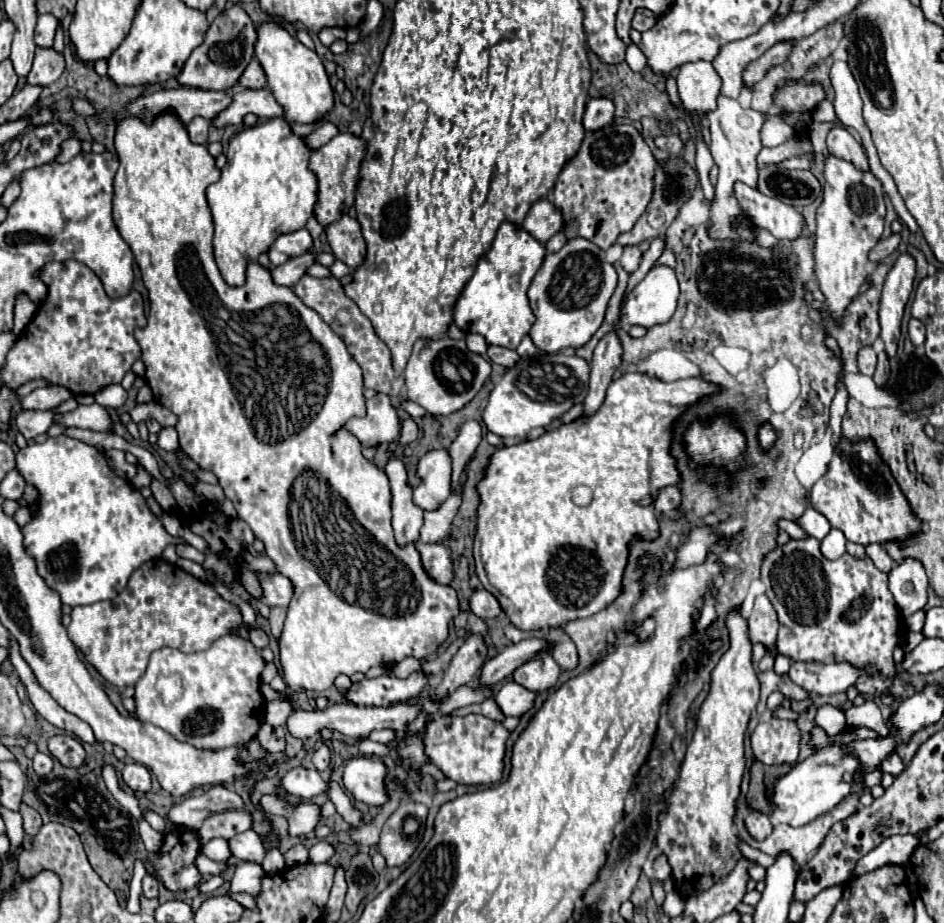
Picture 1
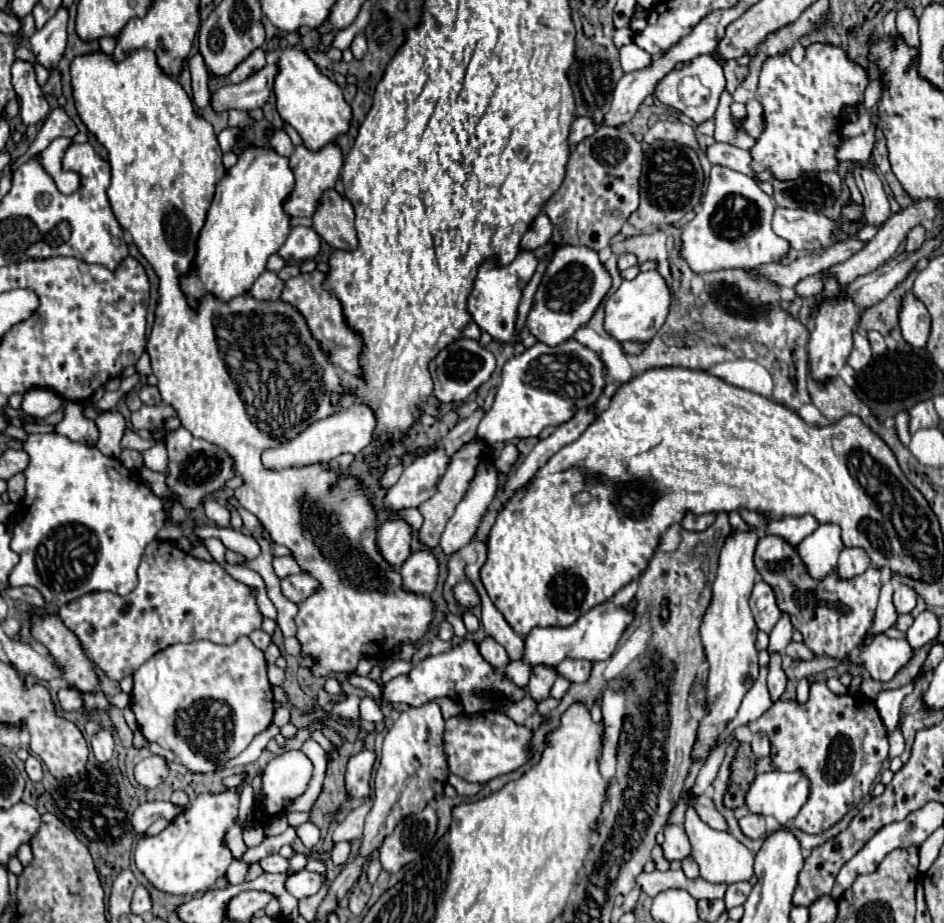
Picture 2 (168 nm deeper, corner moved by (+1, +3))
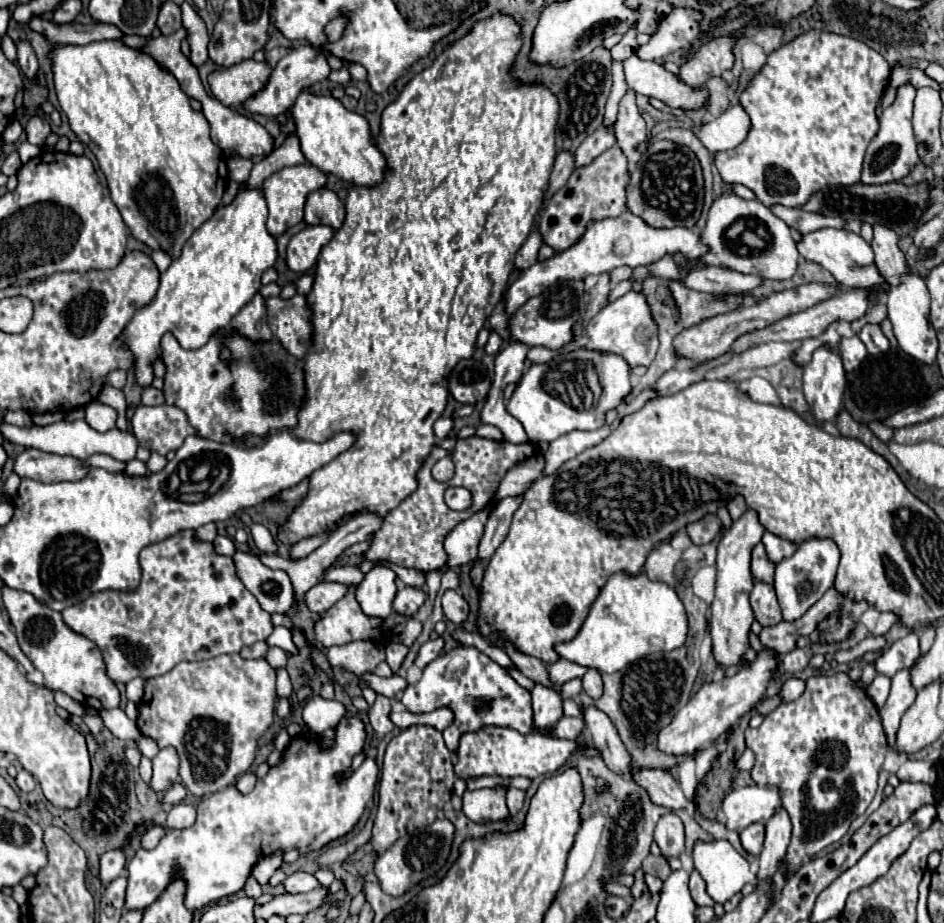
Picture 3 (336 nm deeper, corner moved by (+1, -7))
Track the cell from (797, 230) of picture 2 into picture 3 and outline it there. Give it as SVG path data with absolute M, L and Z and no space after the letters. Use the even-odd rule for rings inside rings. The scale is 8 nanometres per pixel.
M822 228L822 230L816 230L816 232L804 234L804 240L798 244L798 252L804 258L824 266L842 286L852 288L852 290L856 290L856 288L868 290L872 302L878 302L880 296L884 296L884 290L880 290L880 286L884 284L884 278L874 264L874 254L872 254L870 244L862 236L858 236L850 230Z

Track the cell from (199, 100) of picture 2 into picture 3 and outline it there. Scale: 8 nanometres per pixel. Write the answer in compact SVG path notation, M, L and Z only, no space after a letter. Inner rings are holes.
M184 2L180 8L182 8L182 26L188 32L188 42L190 42L190 60L194 66L200 66L208 60L210 38L206 32L206 24L188 2Z

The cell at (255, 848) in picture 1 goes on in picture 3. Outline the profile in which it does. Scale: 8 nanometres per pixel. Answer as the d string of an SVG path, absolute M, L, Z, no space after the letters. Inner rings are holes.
M296 872L292 876L288 876L284 880L284 888L290 894L300 894L300 892L310 892L314 888L318 888L320 882L316 880L314 874L306 874L306 872Z

